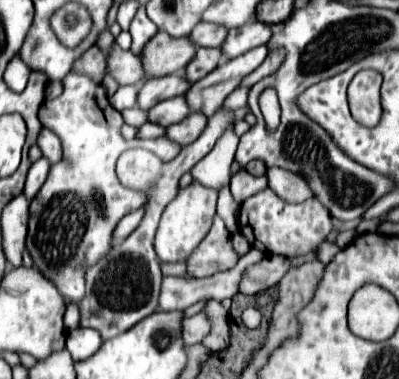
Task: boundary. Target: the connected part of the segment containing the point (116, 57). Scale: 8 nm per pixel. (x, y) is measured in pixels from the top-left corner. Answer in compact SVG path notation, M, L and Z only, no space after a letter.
M116 42L112 44L112 48L106 54L106 70L110 70L110 76L120 84L136 84L140 80L144 80L144 70L142 70L142 62L138 60L136 54L132 54L130 50L122 50Z

